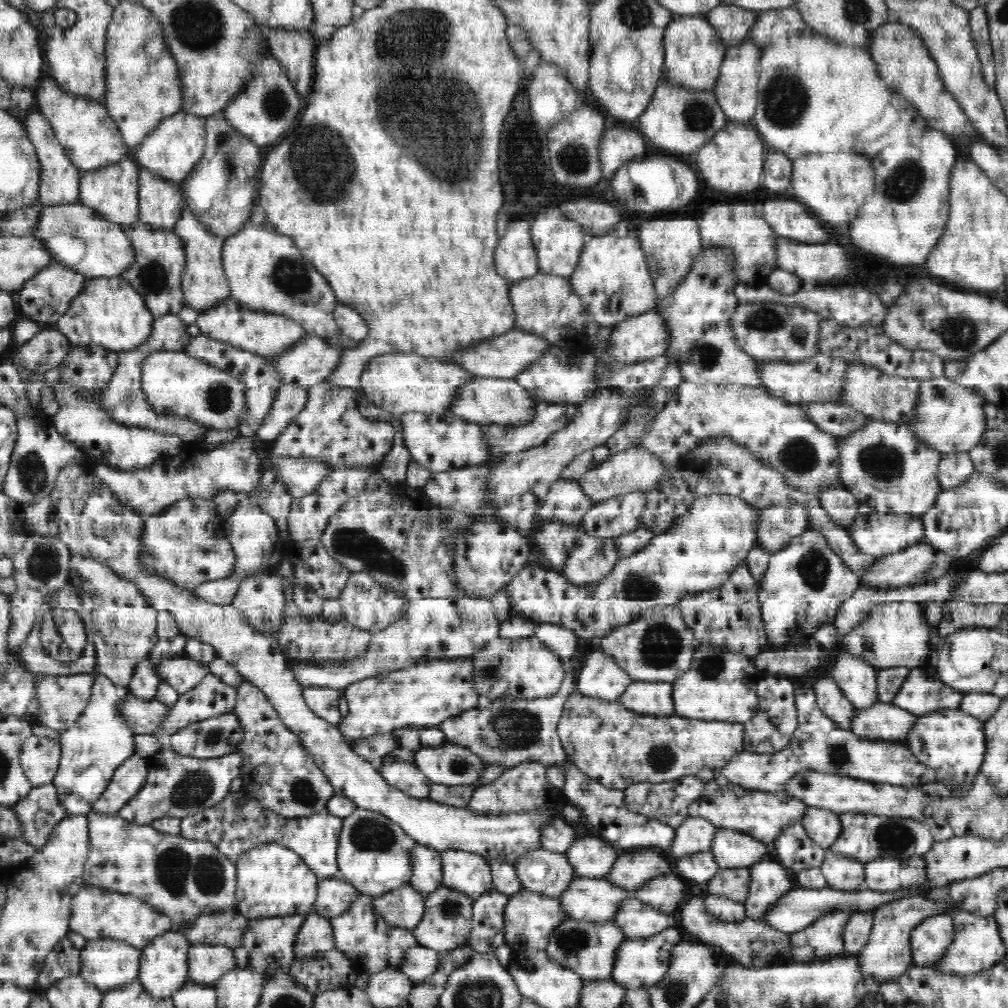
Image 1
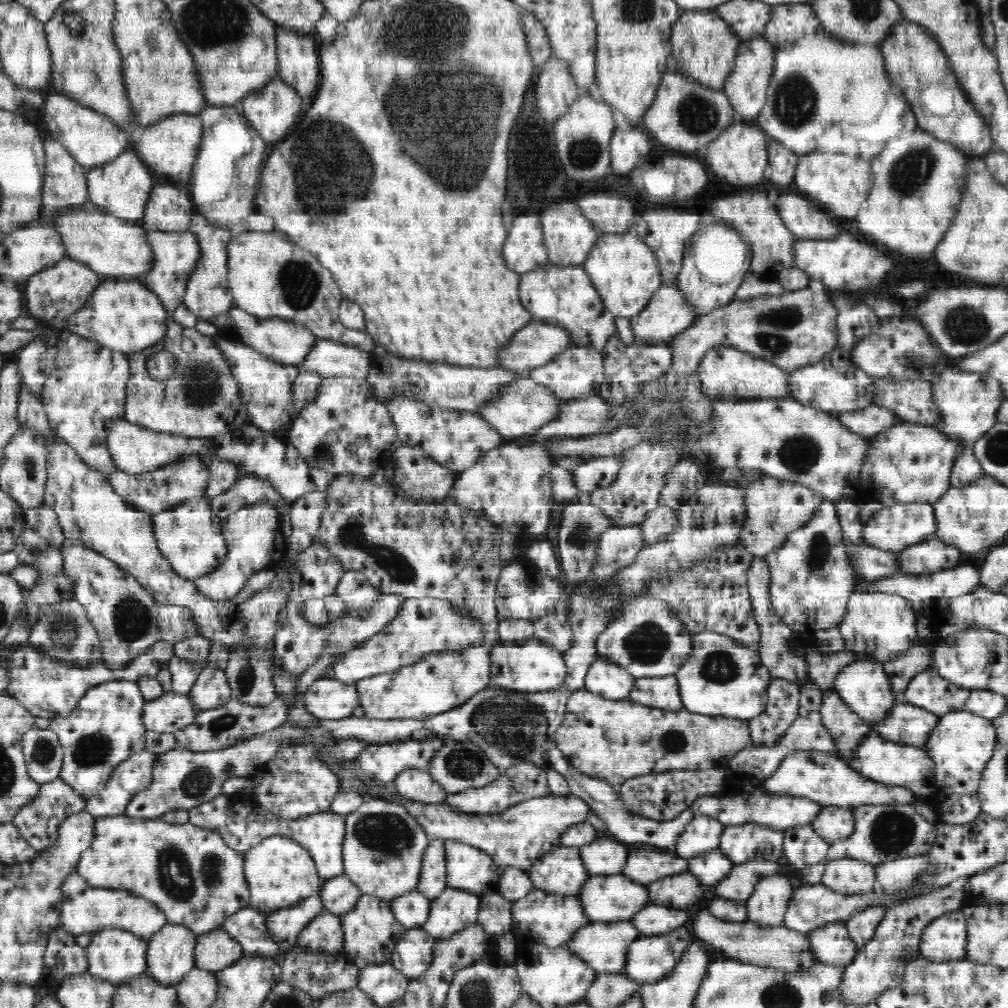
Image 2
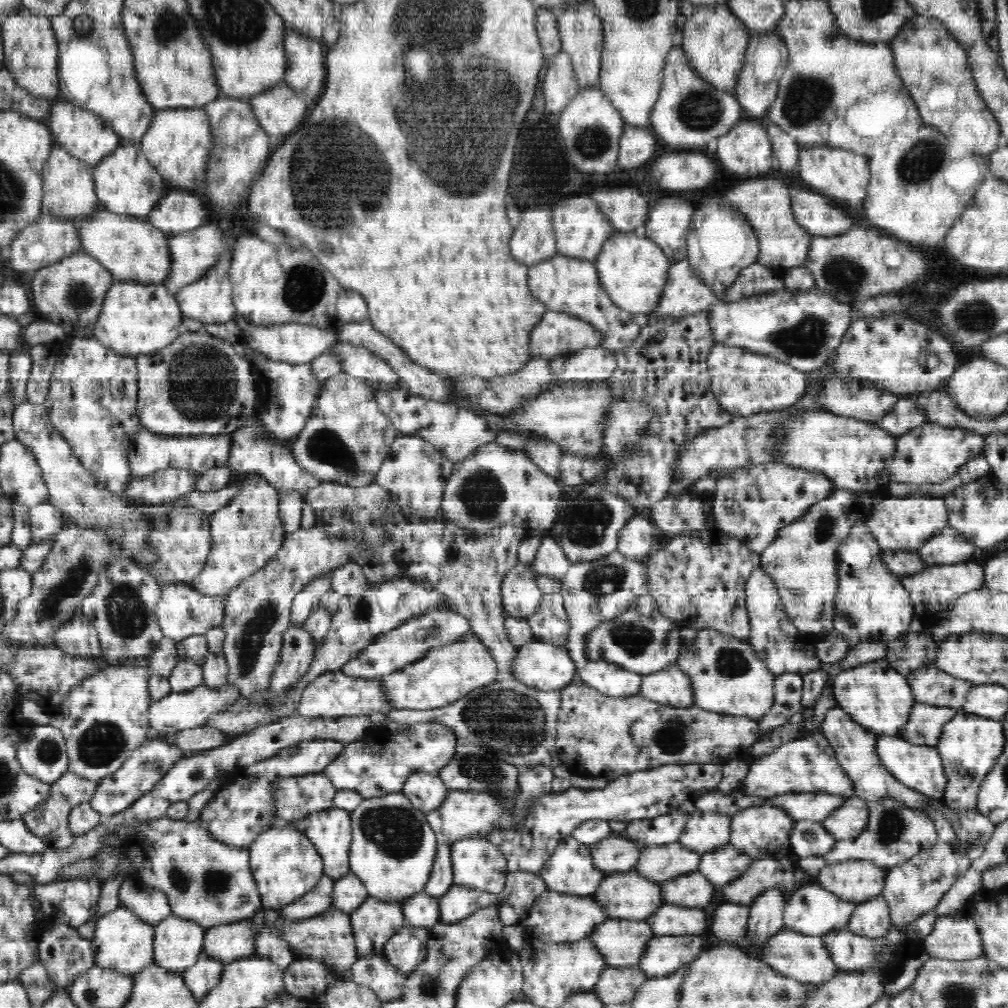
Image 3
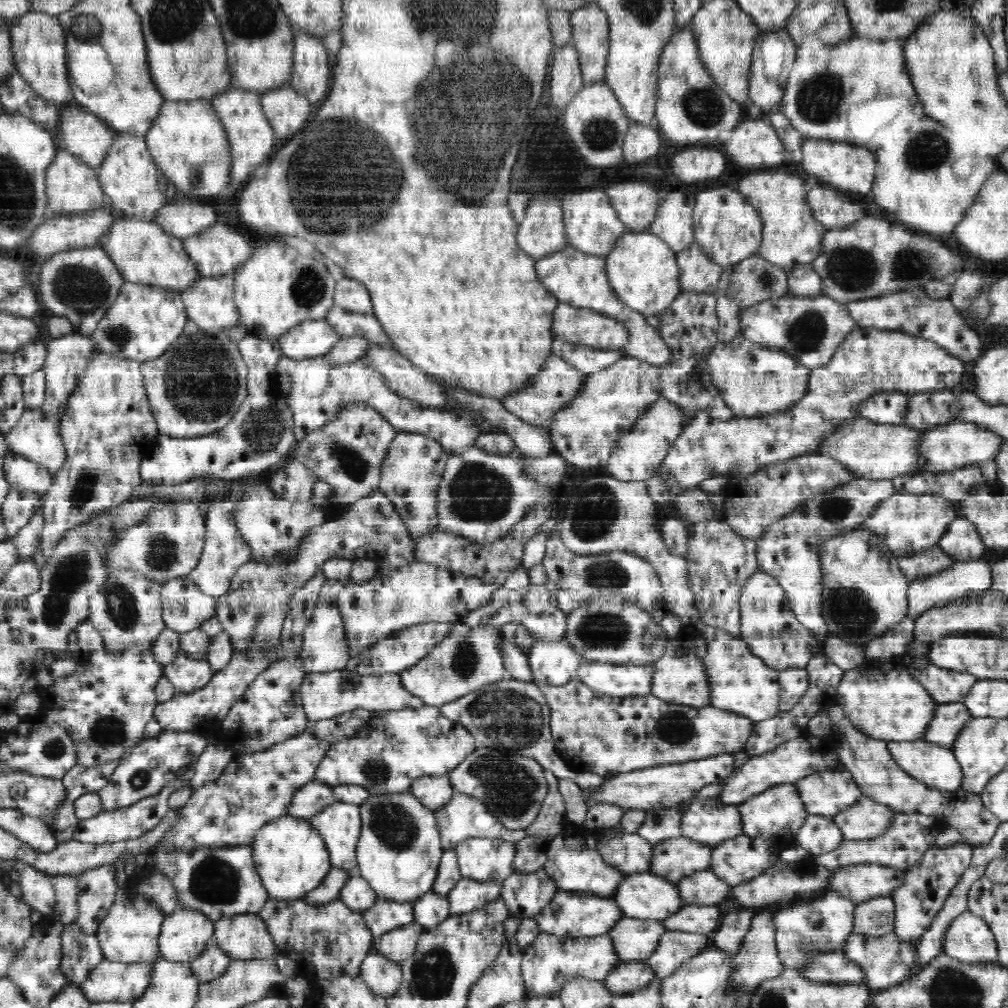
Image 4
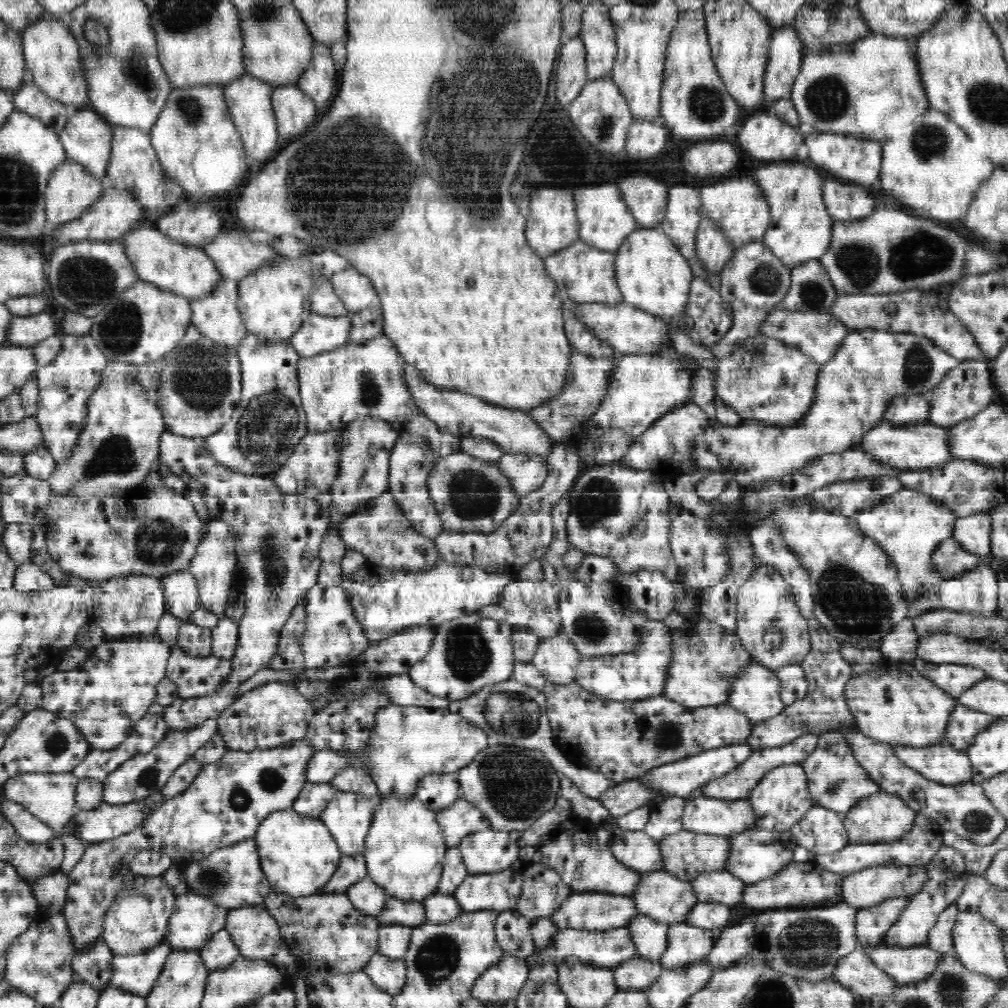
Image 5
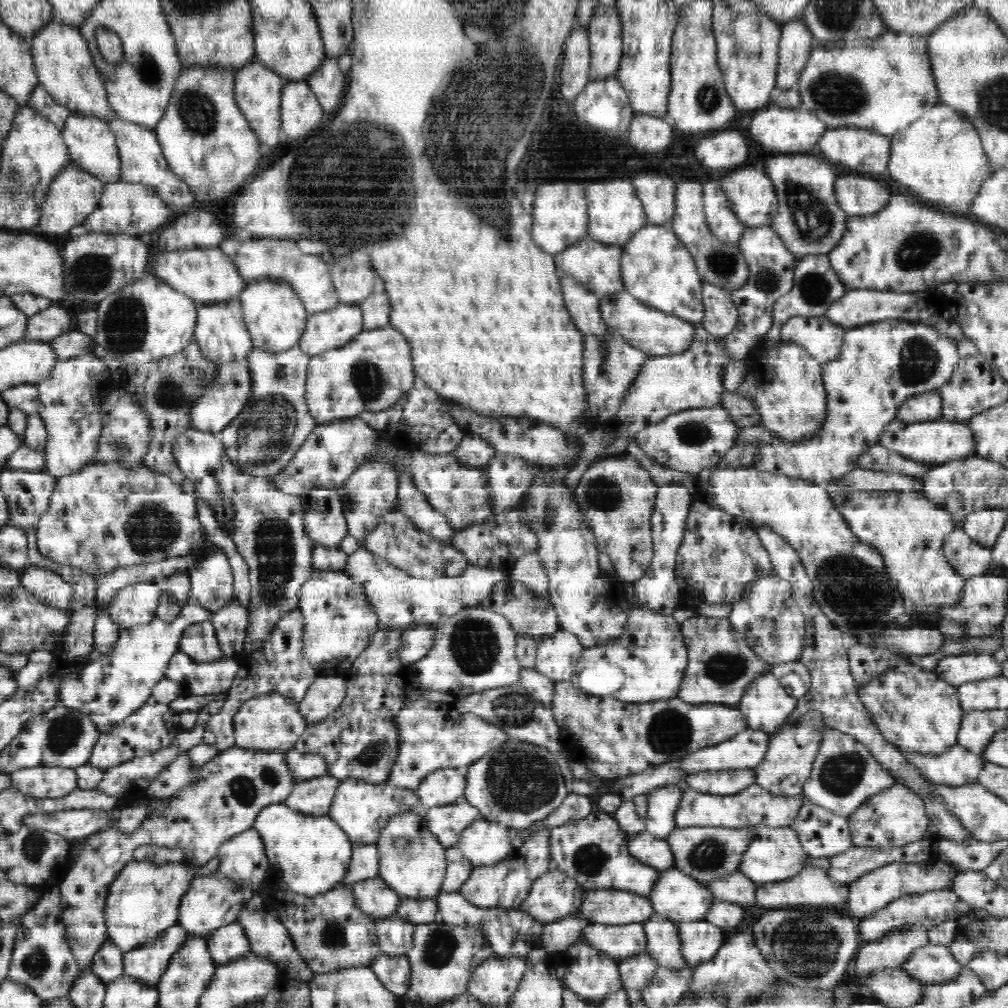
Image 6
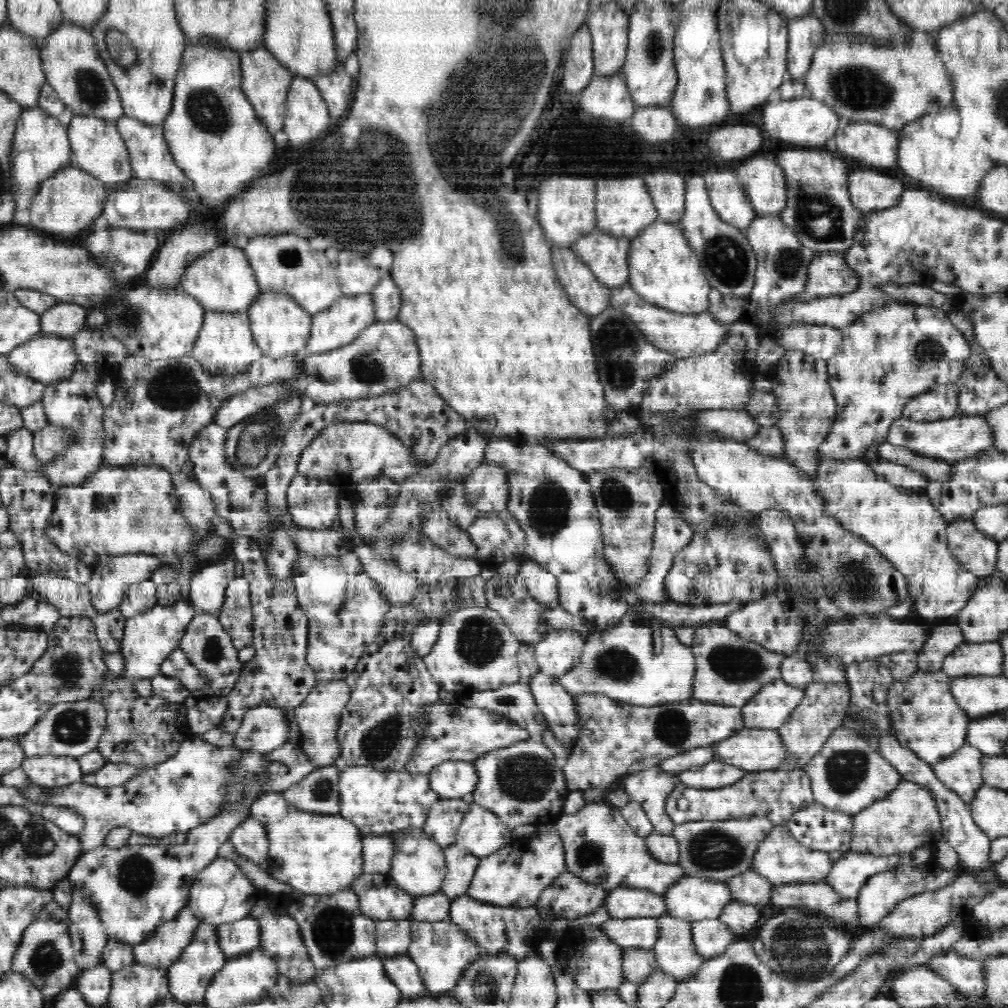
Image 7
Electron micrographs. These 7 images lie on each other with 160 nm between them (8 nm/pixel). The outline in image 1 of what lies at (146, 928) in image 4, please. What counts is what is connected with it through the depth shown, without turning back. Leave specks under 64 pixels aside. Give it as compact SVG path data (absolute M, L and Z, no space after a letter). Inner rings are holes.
M87 940L80 952L79 975L104 992L124 987L138 978L141 954L125 941Z

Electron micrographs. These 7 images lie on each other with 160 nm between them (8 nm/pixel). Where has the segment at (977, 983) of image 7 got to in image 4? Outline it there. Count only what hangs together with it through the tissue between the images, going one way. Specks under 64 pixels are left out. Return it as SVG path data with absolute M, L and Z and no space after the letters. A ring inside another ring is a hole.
M894 931L883 936L868 937L853 934L844 942L842 952L864 971L864 980L869 989L887 989L899 985L920 972L922 964L917 964L916 946L896 937Z

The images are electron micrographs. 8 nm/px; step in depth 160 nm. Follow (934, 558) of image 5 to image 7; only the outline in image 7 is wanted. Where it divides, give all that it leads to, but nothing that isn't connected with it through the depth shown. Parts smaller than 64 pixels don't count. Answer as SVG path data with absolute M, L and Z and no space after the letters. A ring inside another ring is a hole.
M972 519L949 523L947 546L954 558L976 576L990 576L996 568L999 542L978 532Z

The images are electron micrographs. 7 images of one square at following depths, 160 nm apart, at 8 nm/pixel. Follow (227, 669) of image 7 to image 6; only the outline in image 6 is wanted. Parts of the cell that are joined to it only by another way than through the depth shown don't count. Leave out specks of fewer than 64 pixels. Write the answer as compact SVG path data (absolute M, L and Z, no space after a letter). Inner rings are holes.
M211 620L189 626L182 634L179 650L198 662L210 662L226 658L220 650L216 631Z

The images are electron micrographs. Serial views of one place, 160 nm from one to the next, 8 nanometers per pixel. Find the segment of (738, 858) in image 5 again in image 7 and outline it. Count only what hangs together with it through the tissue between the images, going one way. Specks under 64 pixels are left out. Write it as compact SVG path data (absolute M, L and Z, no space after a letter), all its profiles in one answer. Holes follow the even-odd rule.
M786 825L774 826L760 842L753 856L751 870L764 876L772 885L786 885L804 882L824 881L832 870L833 861L828 852L810 850L798 842Z

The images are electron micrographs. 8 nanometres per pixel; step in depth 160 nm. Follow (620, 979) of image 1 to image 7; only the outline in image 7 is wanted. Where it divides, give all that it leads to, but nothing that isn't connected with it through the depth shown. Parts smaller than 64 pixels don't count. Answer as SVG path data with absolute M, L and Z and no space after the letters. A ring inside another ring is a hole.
M719 919L694 922L691 924L691 930L698 955L706 959L723 954L728 946L738 940L738 936Z

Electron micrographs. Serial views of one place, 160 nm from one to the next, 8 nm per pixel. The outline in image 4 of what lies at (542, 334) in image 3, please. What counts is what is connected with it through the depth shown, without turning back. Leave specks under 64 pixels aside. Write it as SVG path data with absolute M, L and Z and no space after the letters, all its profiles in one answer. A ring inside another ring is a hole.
M562 302L556 305L552 313L552 332L558 345L560 342L571 342L617 351L625 346L629 335L623 322Z

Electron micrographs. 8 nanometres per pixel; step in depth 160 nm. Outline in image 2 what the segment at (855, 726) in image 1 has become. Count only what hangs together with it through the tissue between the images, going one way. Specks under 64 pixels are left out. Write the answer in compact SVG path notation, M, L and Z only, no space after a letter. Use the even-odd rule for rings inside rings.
M897 701L887 717L870 727L882 738L922 748L939 718L924 708Z

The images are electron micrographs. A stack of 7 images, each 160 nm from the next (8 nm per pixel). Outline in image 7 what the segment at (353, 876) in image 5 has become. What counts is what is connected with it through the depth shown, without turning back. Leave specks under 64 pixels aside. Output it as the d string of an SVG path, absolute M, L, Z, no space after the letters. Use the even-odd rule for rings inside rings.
M390 833L363 836L363 874L390 872L395 840Z

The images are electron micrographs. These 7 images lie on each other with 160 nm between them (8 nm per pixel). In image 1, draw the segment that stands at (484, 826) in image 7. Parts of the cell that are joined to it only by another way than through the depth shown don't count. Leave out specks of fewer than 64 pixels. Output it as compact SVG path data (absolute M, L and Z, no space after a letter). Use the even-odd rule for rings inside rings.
M464 850L441 851L442 885L464 892L476 901L481 894L494 890L489 863L479 853Z

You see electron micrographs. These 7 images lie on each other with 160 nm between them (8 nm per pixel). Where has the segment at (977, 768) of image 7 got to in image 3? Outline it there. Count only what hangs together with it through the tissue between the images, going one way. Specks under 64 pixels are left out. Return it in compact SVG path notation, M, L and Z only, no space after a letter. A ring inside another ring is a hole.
M877 735L876 752L880 762L904 786L925 794L928 798L942 800L948 779L943 762L933 746L918 746L900 736Z

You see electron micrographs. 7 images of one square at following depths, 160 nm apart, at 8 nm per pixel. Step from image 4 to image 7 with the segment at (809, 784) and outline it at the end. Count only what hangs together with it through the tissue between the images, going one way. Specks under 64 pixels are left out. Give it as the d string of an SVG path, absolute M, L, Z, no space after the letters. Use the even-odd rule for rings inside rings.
M845 725L832 731L820 752L805 766L805 771L816 802L851 816L886 798L902 781L901 774L868 744L868 739L852 733Z

